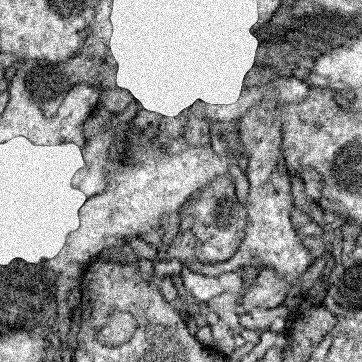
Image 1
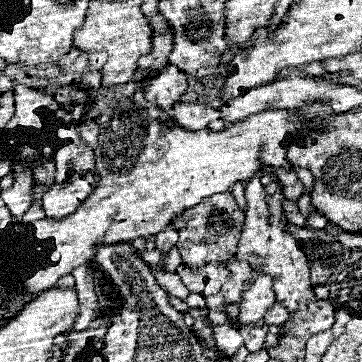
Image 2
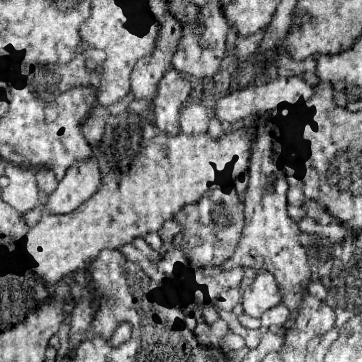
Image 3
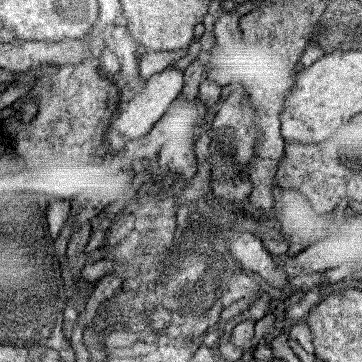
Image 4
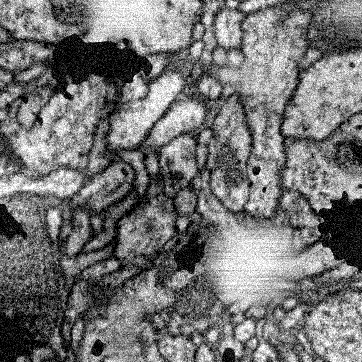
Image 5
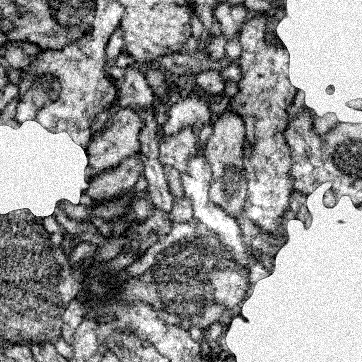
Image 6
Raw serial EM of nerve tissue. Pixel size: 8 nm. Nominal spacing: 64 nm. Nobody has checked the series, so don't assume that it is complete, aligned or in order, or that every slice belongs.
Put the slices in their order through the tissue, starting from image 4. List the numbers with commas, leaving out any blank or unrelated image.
4, 5, 6, 1, 3, 2

